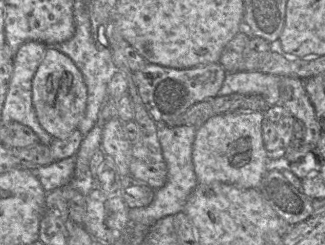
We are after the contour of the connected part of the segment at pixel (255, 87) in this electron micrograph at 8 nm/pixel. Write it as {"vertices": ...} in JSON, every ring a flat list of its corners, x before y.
{"vertices":[[237,71,227,73,217,96,234,93,243,95,260,95,267,104,279,104,280,76,259,71]]}

